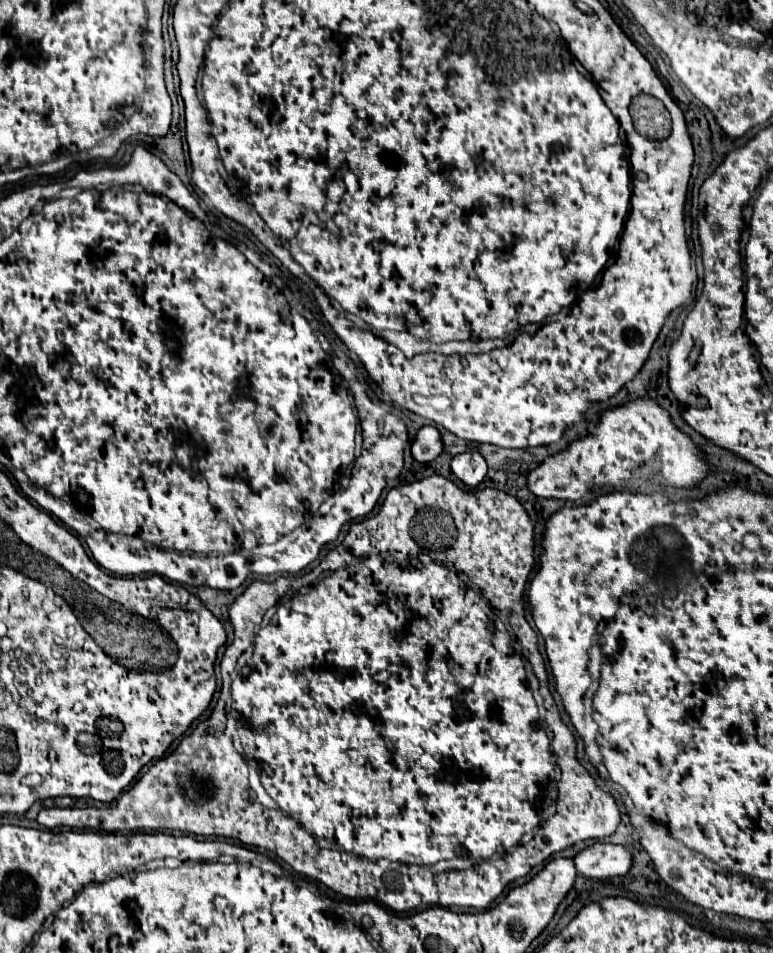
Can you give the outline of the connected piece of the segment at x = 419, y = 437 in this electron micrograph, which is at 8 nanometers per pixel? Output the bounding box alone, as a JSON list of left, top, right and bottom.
[412,426,442,462]

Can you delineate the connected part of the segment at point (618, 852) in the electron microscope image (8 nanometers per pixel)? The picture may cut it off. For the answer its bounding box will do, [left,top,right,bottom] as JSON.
[576,844,632,878]

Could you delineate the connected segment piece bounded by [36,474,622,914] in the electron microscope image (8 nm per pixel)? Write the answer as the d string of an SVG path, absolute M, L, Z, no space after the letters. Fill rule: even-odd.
M433 474L433 475L432 475L432 476L428 476L428 478L422 478L422 480L416 480L416 481L415 481L415 482L410 482L410 483L407 483L407 484L406 484L406 483L403 483L403 484L400 484L400 485L399 485L399 486L396 486L396 488L392 488L392 490L390 490L390 492L388 492L388 496L386 496L386 500L384 500L384 504L382 504L382 508L380 508L380 512L378 512L378 514L374 514L374 516L372 516L372 518L366 518L366 520L362 520L362 522L354 522L354 524L352 524L352 526L350 526L350 532L348 532L348 536L346 536L346 538L344 538L344 542L342 542L342 544L340 544L340 546L336 546L336 548L334 548L334 550L332 550L332 552L330 552L330 554L328 554L328 556L326 556L326 558L324 558L324 562L328 562L328 564L330 564L330 566L342 566L342 568L336 568L336 570L322 570L322 574L314 574L314 576L318 576L318 578L310 578L310 582L308 582L308 584L304 584L304 586L300 586L300 588L298 588L298 590L296 590L296 592L290 592L290 594L288 594L288 596L284 596L284 592L286 592L286 580L284 580L284 578L280 578L280 580L276 580L276 582L262 582L262 580L254 580L254 582L252 582L252 584L250 584L250 586L248 586L248 588L246 588L246 590L244 590L244 592L242 592L242 594L240 594L240 596L238 596L238 598L236 598L236 600L234 600L234 604L232 604L232 606L230 606L230 610L228 610L228 614L230 614L230 622L232 622L232 626L234 626L234 640L232 640L232 644L230 644L230 646L228 646L228 648L226 648L226 652L224 652L224 658L222 658L222 661L221 661L221 663L220 663L220 674L221 674L221 675L222 675L222 687L221 687L221 690L220 690L220 697L219 697L219 700L218 700L218 702L216 702L216 706L214 706L214 710L212 710L212 714L210 714L210 716L208 716L208 718L206 718L206 720L200 720L200 722L198 722L198 726L196 726L196 728L194 728L194 732L192 732L192 734L188 734L188 736L186 736L186 738L184 738L184 740L182 740L182 742L180 742L180 744L178 744L178 746L176 746L176 750L174 750L174 751L173 751L173 752L172 752L172 753L170 753L170 754L169 754L169 755L168 755L168 756L166 756L166 758L160 758L160 760L158 760L158 762L156 762L156 764L154 764L154 766L152 766L152 768L148 768L148 772L146 772L146 774L144 774L144 776L140 776L140 780L138 780L138 782L136 782L136 784L134 784L134 786L132 786L132 788L130 788L130 790L128 790L128 792L124 792L124 794L122 794L122 798L120 798L120 800L116 800L116 802L114 802L114 804L112 804L112 806L108 806L108 808L42 808L42 810L40 810L40 812L38 812L38 818L36 818L36 822L38 822L38 824L42 824L42 826L46 826L46 828L54 828L54 826L70 826L70 828L90 828L90 830L100 830L100 832L118 832L118 830L174 830L174 832L186 832L186 834L196 834L196 836L203 836L203 837L210 837L210 836L218 836L218 837L224 837L224 838L226 838L226 839L229 839L229 838L232 838L232 840L234 840L234 842L240 842L240 844L241 844L241 845L244 845L244 846L246 846L246 847L251 847L251 848L254 848L254 849L257 849L257 850L259 850L259 851L262 851L262 852L266 852L266 853L267 853L267 852L268 852L268 853L274 853L274 854L276 854L276 855L277 855L277 857L278 857L278 858L280 858L280 859L282 859L282 860L283 860L283 861L284 861L284 862L286 862L286 864L290 864L290 866L292 866L292 868L294 868L294 870L296 870L296 872L298 872L298 874L304 874L304 876L308 876L308 878L312 878L312 880L318 880L318 882L322 882L322 884L324 884L324 886L328 886L328 888L330 888L330 890L334 890L334 892L336 892L336 894L340 894L340 896L344 896L344 898L348 898L348 900L372 900L372 902L376 902L376 904L384 904L384 906L386 906L386 908L390 908L390 910L392 910L392 912L398 912L398 914L402 914L402 912L410 912L410 910L414 910L414 908L426 908L426 906L442 906L442 908L450 908L450 906L460 906L460 908L476 908L476 910L484 910L484 908L488 908L488 904L490 904L490 902L494 902L494 900L496 900L496 898L498 898L498 896L500 896L500 894L502 894L502 890L504 890L504 888L506 888L506 886L508 886L508 884L510 884L510 882L514 882L514 880L516 880L516 878L522 878L522 876L526 876L526 874L528 874L528 872L530 872L530 868L534 868L534 866L536 866L536 864L540 864L540 862L544 862L544 860L546 860L546 858L548 858L548 856L550 856L550 854L554 854L554 852L560 852L560 850L564 850L564 848L568 848L568 846L572 846L572 844L575 844L575 843L576 843L576 842L578 842L578 841L585 841L585 840L598 840L598 838L608 838L608 836L612 836L612 834L614 834L614 832L616 832L616 828L618 828L618 824L620 824L620 820L622 820L622 814L620 814L620 808L618 808L618 804L616 804L616 800L614 800L614 796L612 796L612 794L610 794L610 792L608 792L608 790L604 790L604 788L600 788L600 786L598 786L598 784L596 784L596 780L594 780L594 776L592 776L592 774L590 774L590 770L588 770L588 768L586 768L586 766L584 766L584 764L582 764L582 762L580 762L580 760L578 760L578 756L576 756L576 738L574 738L574 734L572 734L572 730L570 730L570 728L568 728L568 724L566 724L566 722L564 722L564 720L562 720L562 718L560 718L560 710L558 710L558 706L556 706L556 704L554 704L554 698L544 698L544 704L546 704L546 708L548 708L548 714L546 714L546 722L550 722L550 730L554 730L554 742L552 742L552 746L554 746L554 754L556 754L556 758L558 758L558 766L560 766L560 768L562 768L562 780L560 780L560 784L558 784L558 794L560 794L560 796L558 796L558 810L556 810L556 814L554 814L554 816L550 816L550 817L548 817L548 820L546 820L546 822L544 822L544 826L543 826L543 831L544 831L544 832L543 832L543 835L542 835L542 836L536 836L536 838L534 838L534 840L532 840L532 842L530 842L530 844L522 844L522 846L518 846L518 844L520 844L520 840L522 840L522 836L524 836L524 834L526 834L526 832L530 832L530 830L532 830L532 828L534 828L534 826L538 826L538 824L540 824L540 822L542 822L542 816L540 816L540 812L542 812L542 796L538 796L538 794L542 794L542 788L544 788L544 786L546 786L546 782L548 782L548 784L550 784L550 780L552 780L552 774L554 774L554 768L556 768L556 758L554 758L554 754L552 754L552 748L550 748L550 736L548 736L548 730L540 730L540 716L538 716L538 706L536 706L536 700L534 700L534 692L532 692L532 688L530 688L530 686L528 686L528 684L526 684L526 668L524 668L524 658L522 658L522 654L526 654L526 658L530 658L530 664L532 664L532 666L534 666L534 674L536 674L536 676L538 676L538 680L540 680L540 686L548 686L548 674L546 674L546 666L544 666L544 658L542 658L542 654L540 654L540 652L538 652L538 636L536 636L536 632L534 632L534 630L532 630L532 628L530 628L530 624L528 624L528 622L526 622L526 614L524 614L524 588L526 588L526 580L528 580L528 576L530 576L530 572L532 572L532 568L534 568L534 562L536 562L536 558L534 558L534 524L532 524L532 520L530 520L530 516L528 516L528 512L526 512L526 510L524 510L524 506L522 506L522 504L520 504L520 502L518 502L518 500L516 500L516 496L512 496L512 494L506 494L506 492L502 492L502 490L498 490L498 488L474 488L474 490L464 490L464 488L460 488L460 486L456 486L456 484L454 484L454 482L452 482L452 480L448 480L448 478L444 478L444 476L438 476L438 474ZM272 606L274 606L274 608L276 608L276 612L274 612L274 616L272 616L272 618L270 618L270 620L268 620L268 624L266 624L266 626L262 626L262 628L260 628L260 630L258 630L258 632L256 632L256 638L254 638L254 626L256 626L256 624L260 624L260 622L262 622L262 620L264 620L264 616L266 616L266 614L270 614L270 612L272 612ZM500 612L502 612L502 616L506 616L506 620L508 620L508 624L510 624L510 626L512 626L512 630L514 630L514 636L516 636L516 638L514 638L514 636L512 636L512 634L510 634L510 632L508 632L508 628L506 628L506 624L504 624L504 622L502 622L502 618L500 618ZM516 640L518 640L518 642L520 642L520 646L522 646L522 654L520 654L520 652L518 652L518 650L516 650ZM184 780L204 780L204 786L205 786L205 787L206 787L206 789L207 789L207 790L208 790L208 791L209 791L209 793L210 793L210 798L208 798L208 794L206 794L206 797L205 797L205 798L203 798L203 799L201 799L201 800L199 800L199 801L196 801L196 802L195 802L195 801L192 801L192 800L190 800L190 798L188 798L188 796L184 796L184 794L182 794L182 788L180 788L180 784L182 784L182 782L184 782ZM508 850L510 850L510 854L508 854L508 856L506 856L506 858L500 858L500 860L492 860L492 862L480 862L480 864L476 864L476 866L472 866L472 868L468 868L468 870L448 870L448 872L440 872L440 874L432 874L432 870L430 870L430 868L426 868L426 866L430 866L430 864L436 864L436 862L440 862L440 860L452 860L452 858L458 858L458 856L468 856L468 858L470 858L470 860L488 860L488 858L490 858L490 856L492 856L492 854L504 854L504 852L508 852Z

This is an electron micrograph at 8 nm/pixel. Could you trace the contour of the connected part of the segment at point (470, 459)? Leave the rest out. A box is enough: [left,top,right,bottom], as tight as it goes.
[452,450,486,486]

